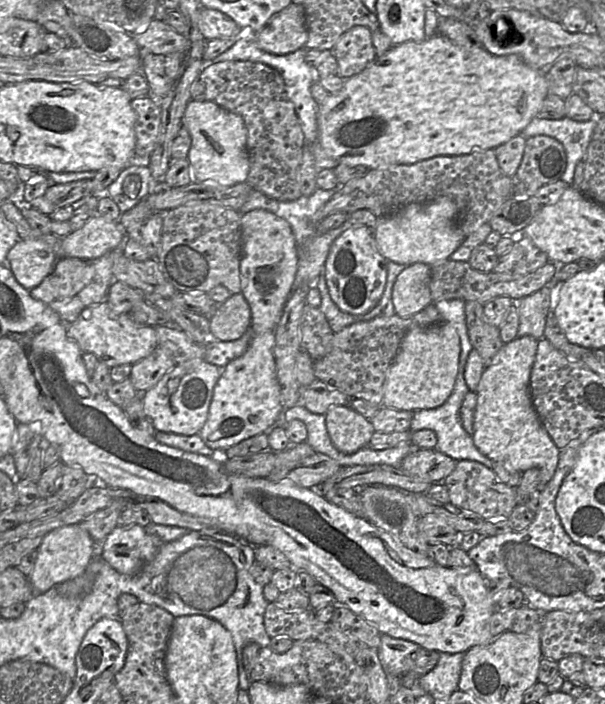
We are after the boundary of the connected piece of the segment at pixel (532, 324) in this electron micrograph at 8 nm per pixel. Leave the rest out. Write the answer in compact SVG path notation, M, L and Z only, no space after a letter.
M544 286L529 296L513 300L519 316L517 338L524 336L531 336L536 340L544 338L550 292L551 290Z

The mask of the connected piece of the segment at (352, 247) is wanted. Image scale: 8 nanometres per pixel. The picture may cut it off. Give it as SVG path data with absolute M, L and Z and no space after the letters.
M354 225L342 232L331 244L324 265L327 288L333 302L344 312L362 315L380 300L387 280L387 260L367 228Z

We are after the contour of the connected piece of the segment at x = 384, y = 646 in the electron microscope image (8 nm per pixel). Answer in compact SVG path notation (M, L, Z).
M381 634L378 657L385 674L400 677L412 671L416 661L416 651L420 647L409 640Z

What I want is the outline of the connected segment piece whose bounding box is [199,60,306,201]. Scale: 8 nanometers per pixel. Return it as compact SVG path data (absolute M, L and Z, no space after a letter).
M207 62L199 80L205 85L206 100L239 114L245 123L250 161L246 181L251 188L279 201L304 196L298 183L298 168L306 139L281 74L261 62Z

